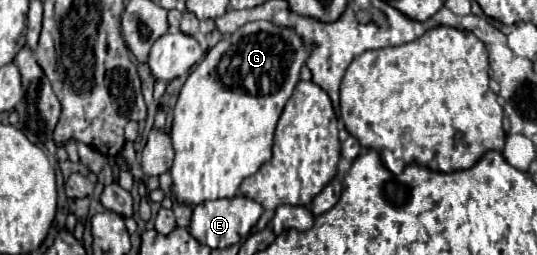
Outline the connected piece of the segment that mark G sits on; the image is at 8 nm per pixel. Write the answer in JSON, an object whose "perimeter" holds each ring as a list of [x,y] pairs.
{"perimeter":[[[256,21],[240,27],[232,35],[226,35],[206,53],[206,59],[194,67],[174,107],[174,123],[170,131],[176,151],[170,169],[174,181],[172,193],[180,205],[200,205],[214,197],[234,197],[238,195],[242,181],[254,175],[260,165],[270,161],[276,123],[298,83],[300,67],[306,57],[308,49],[292,29],[276,27],[268,21]]]}

